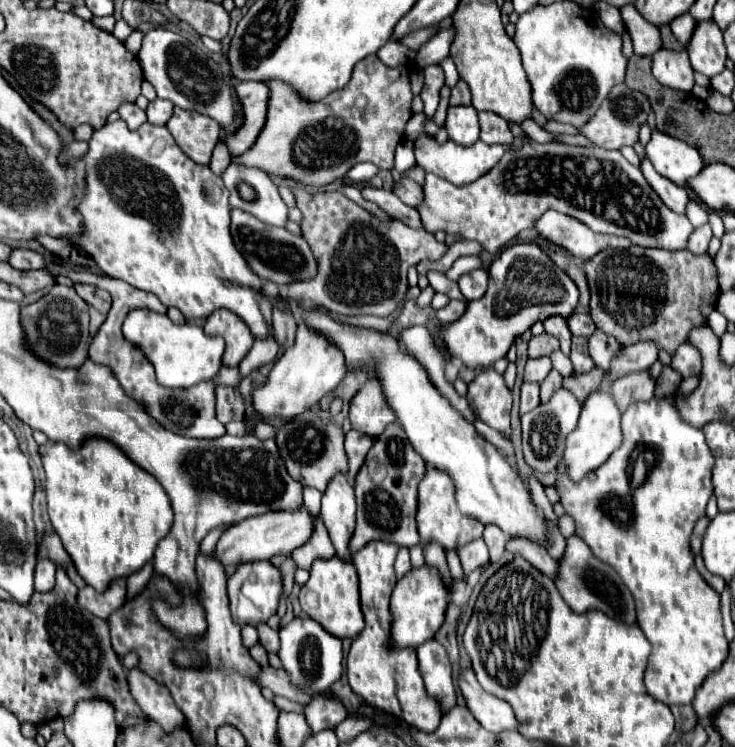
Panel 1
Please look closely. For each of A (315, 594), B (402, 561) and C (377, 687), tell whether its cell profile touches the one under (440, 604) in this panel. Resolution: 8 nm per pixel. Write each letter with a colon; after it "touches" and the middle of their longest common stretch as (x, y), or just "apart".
A: apart
B: touches (405, 574)
C: touches (392, 621)

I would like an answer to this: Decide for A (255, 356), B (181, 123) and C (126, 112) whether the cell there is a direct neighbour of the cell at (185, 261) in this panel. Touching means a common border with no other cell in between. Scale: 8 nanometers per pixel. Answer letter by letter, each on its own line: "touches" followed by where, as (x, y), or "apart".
A: touches (263, 338)
B: touches (182, 150)
C: touches (128, 127)

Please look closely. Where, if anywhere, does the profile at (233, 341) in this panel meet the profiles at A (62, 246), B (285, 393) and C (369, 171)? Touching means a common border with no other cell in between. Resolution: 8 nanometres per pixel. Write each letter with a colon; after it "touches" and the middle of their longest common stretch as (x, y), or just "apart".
A: apart
B: apart
C: apart

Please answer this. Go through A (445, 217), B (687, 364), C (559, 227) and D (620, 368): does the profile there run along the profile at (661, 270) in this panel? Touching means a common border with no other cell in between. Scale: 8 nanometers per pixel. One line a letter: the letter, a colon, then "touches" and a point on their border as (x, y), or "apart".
A: touches (657, 247)
B: touches (678, 347)
C: touches (607, 248)
D: touches (643, 341)

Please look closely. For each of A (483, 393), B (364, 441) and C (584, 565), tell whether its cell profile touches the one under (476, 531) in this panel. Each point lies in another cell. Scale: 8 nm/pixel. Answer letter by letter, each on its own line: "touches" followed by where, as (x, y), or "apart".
A: apart
B: apart
C: apart

